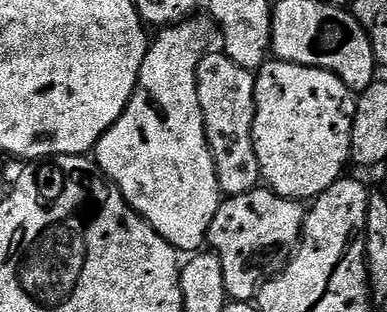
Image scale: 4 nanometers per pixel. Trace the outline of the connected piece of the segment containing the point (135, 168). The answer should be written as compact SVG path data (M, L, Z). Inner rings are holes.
M190 16L175 26L164 27L158 33L161 35L150 41L131 100L117 123L97 141L95 147L95 161L101 173L119 188L129 207L179 252L197 252L206 245L211 220L215 220L215 212L219 212L223 201L219 180L215 176L215 160L207 144L197 87L197 69L210 53L209 37L214 36L215 26L208 17L197 17Z

